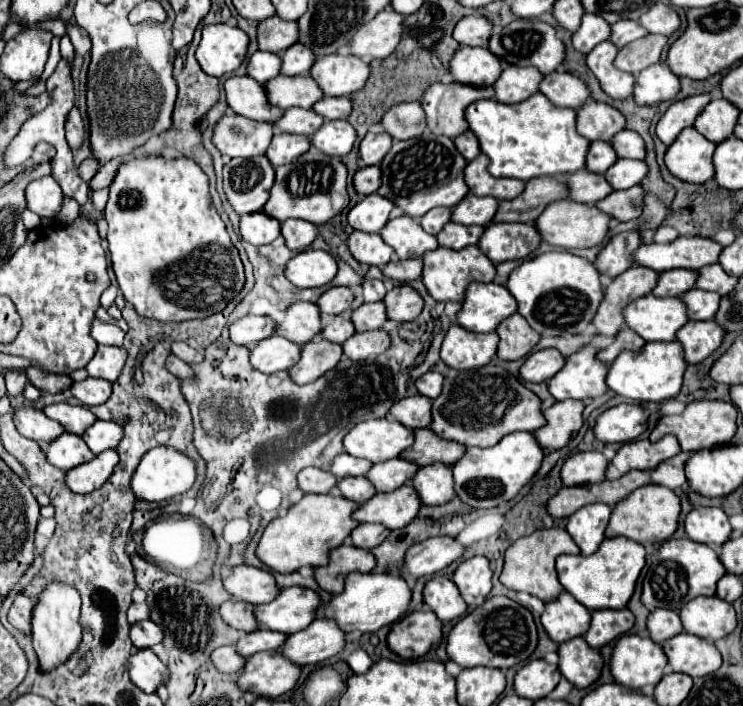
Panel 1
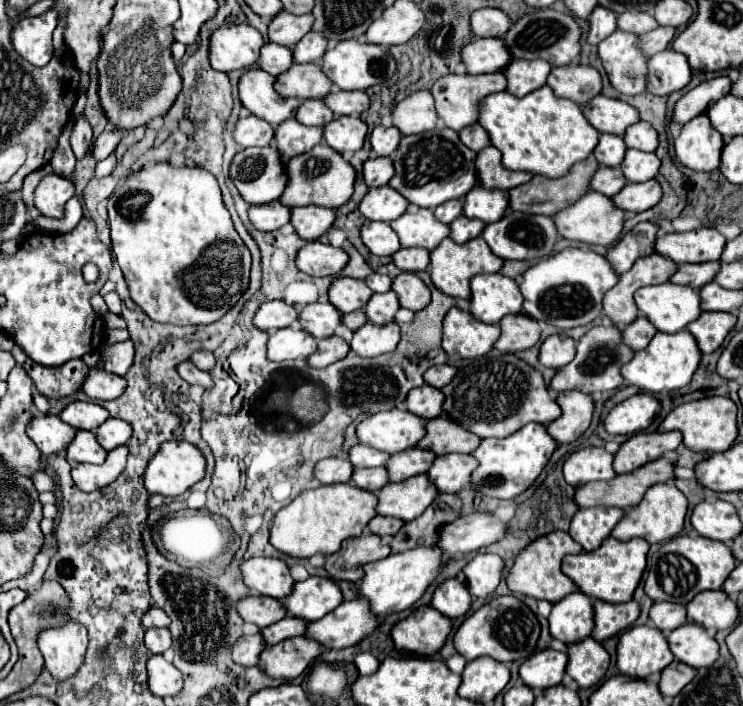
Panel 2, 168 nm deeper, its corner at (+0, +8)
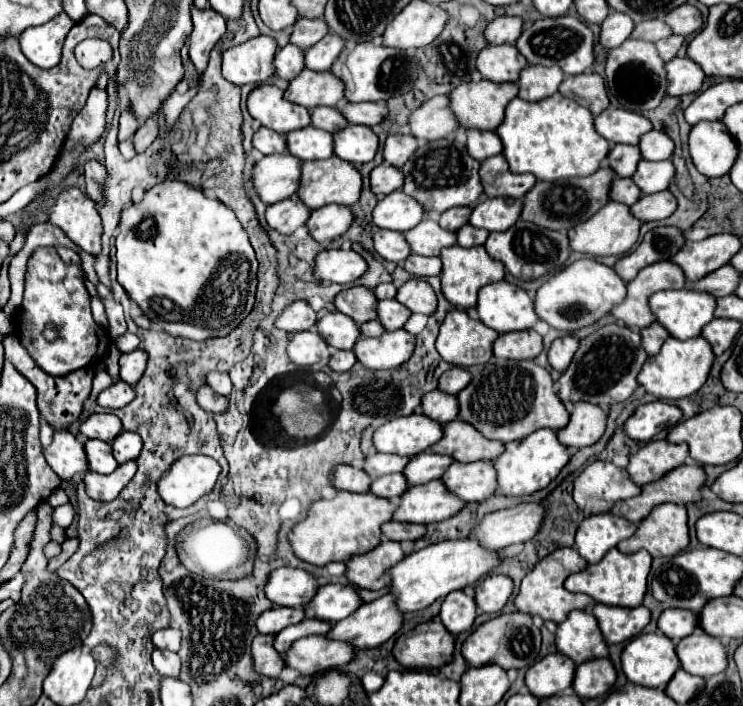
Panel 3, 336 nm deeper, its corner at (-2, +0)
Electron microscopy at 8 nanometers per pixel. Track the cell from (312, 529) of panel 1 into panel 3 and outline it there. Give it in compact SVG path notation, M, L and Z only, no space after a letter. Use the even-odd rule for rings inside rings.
M339 491L337 497L333 499L319 499L311 505L309 515L297 523L289 535L289 541L293 545L293 551L299 559L313 563L313 565L327 565L331 561L347 561L353 555L363 555L371 549L375 549L381 541L381 525L393 519L393 513L397 509L397 503L393 501L385 501L381 497L373 497L373 493L347 493L347 491Z

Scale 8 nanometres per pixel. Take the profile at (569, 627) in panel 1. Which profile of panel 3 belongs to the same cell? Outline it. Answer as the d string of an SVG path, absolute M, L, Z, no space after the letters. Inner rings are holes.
M571 611L567 621L557 625L555 643L557 649L577 665L609 655L597 619L585 611Z

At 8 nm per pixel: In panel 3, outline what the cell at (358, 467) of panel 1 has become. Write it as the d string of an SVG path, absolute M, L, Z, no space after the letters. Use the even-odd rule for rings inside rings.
M377 453L377 455L365 459L363 469L369 473L371 479L377 479L377 477L381 477L381 475L389 475L389 473L399 473L399 471L403 471L407 463L409 463L409 457Z

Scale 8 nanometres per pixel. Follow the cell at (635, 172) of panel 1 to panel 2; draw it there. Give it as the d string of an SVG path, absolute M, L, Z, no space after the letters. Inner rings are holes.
M627 149L623 163L619 165L627 181L631 183L641 183L649 181L657 175L659 171L659 157L655 153L645 153L645 151L635 151Z

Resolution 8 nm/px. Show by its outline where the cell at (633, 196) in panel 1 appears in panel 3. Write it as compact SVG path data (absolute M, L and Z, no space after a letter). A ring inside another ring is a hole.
M661 191L661 193L655 193L655 195L643 195L631 207L631 213L637 219L641 219L643 223L647 223L647 221L667 219L675 209L677 209L675 195L671 191Z

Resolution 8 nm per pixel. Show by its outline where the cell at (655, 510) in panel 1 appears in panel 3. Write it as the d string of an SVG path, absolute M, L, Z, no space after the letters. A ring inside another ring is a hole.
M677 503L657 505L647 519L639 523L633 537L617 545L623 553L647 549L651 557L675 557L689 545L687 509Z

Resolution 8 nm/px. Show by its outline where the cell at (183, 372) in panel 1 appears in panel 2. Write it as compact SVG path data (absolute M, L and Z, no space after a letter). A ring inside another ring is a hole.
M181 361L177 365L177 373L191 385L201 385L201 387L211 387L211 377L209 373L197 369L191 361Z

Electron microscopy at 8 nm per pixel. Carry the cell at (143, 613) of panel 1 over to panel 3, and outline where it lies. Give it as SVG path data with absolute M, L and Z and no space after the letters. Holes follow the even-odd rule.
M167 627L167 629L157 631L153 635L153 645L157 649L167 649L167 651L177 653L179 651L179 645L181 645L181 631L179 629L173 629L173 627Z

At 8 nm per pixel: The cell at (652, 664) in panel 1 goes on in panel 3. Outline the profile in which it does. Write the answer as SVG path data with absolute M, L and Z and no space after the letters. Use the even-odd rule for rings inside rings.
M641 633L627 643L621 655L623 671L631 683L665 689L675 671L681 667L675 643L657 633Z

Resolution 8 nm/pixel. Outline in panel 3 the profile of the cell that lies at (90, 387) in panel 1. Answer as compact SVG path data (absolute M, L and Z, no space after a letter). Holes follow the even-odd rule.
M119 381L119 383L107 387L105 391L101 391L97 397L97 403L105 409L119 409L119 407L129 405L133 399L135 399L133 387L127 385L125 381Z

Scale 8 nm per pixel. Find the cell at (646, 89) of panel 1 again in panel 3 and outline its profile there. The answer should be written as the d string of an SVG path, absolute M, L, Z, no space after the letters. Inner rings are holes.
M675 57L665 67L667 67L667 81L669 81L667 95L681 97L681 95L697 93L701 89L705 73L697 63L693 63L693 59Z

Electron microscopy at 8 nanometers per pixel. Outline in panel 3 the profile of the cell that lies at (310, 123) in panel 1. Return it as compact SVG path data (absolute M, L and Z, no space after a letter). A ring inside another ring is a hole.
M315 107L311 109L311 125L329 133L337 133L347 127L349 121L337 107Z

